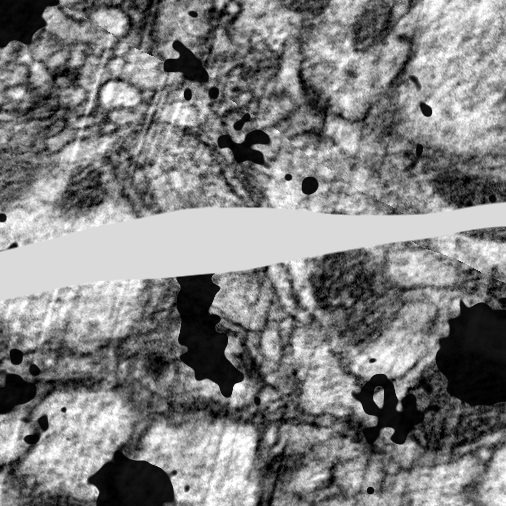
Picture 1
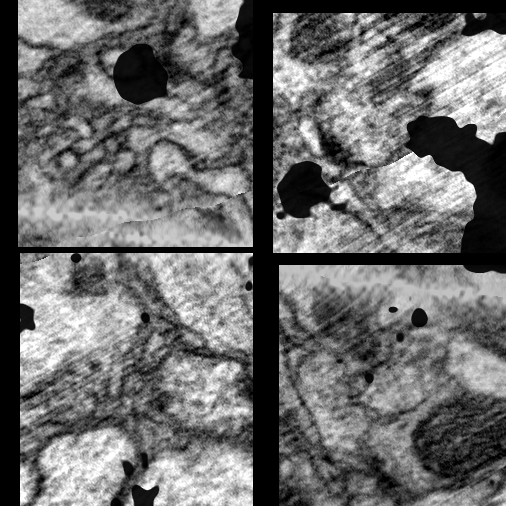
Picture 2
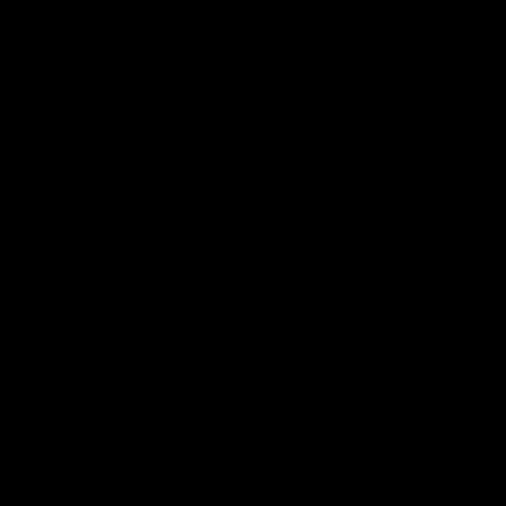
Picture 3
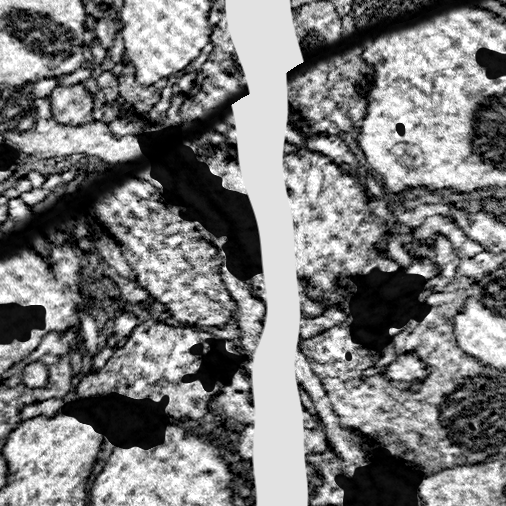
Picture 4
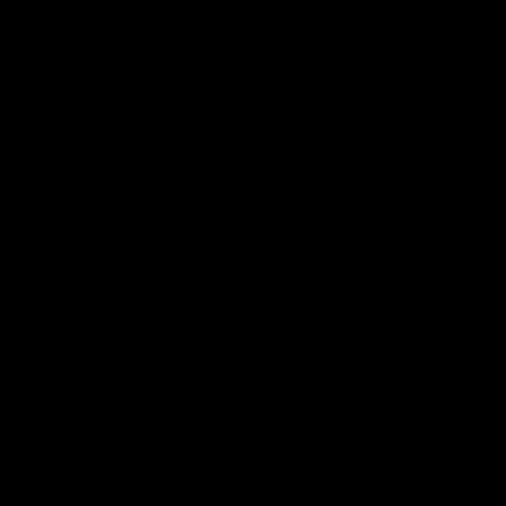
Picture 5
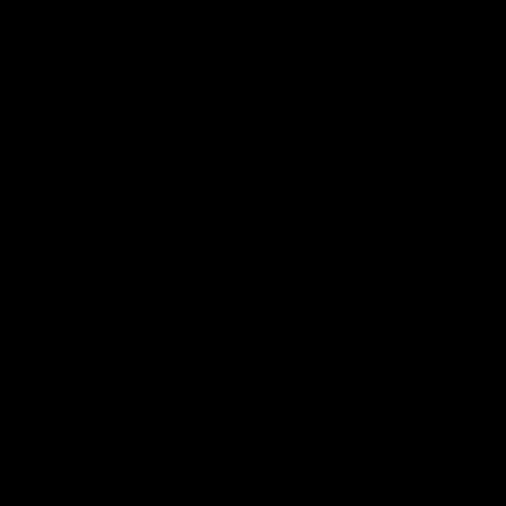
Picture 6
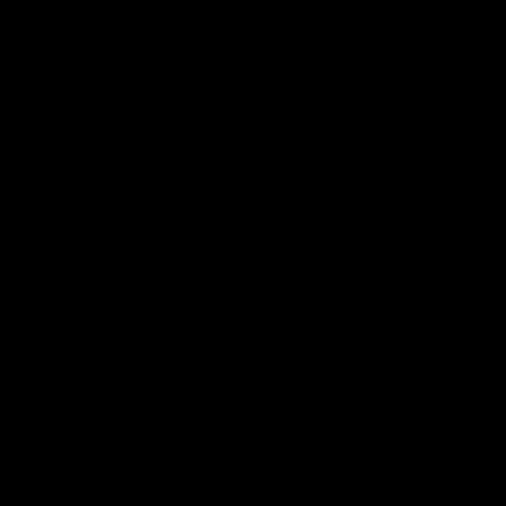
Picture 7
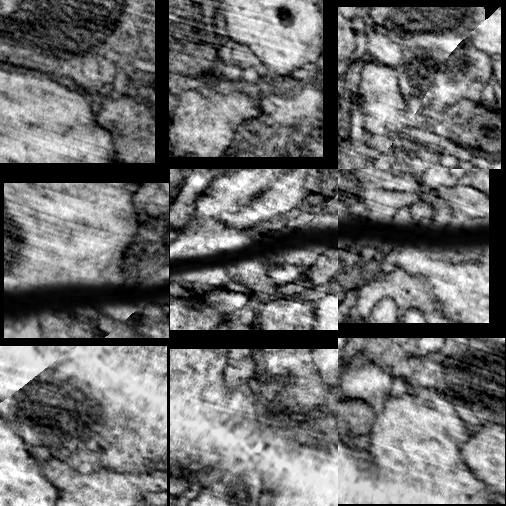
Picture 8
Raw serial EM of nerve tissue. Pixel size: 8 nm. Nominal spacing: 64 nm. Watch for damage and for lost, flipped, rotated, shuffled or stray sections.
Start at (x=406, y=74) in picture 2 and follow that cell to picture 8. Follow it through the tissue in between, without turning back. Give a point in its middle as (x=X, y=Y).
(x=140, y=143)

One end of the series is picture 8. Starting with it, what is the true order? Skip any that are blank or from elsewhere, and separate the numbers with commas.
8, 4, 2, 1

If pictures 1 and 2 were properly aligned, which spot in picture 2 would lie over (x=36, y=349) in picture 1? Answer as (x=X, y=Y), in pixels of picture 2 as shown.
(x=39, y=391)

